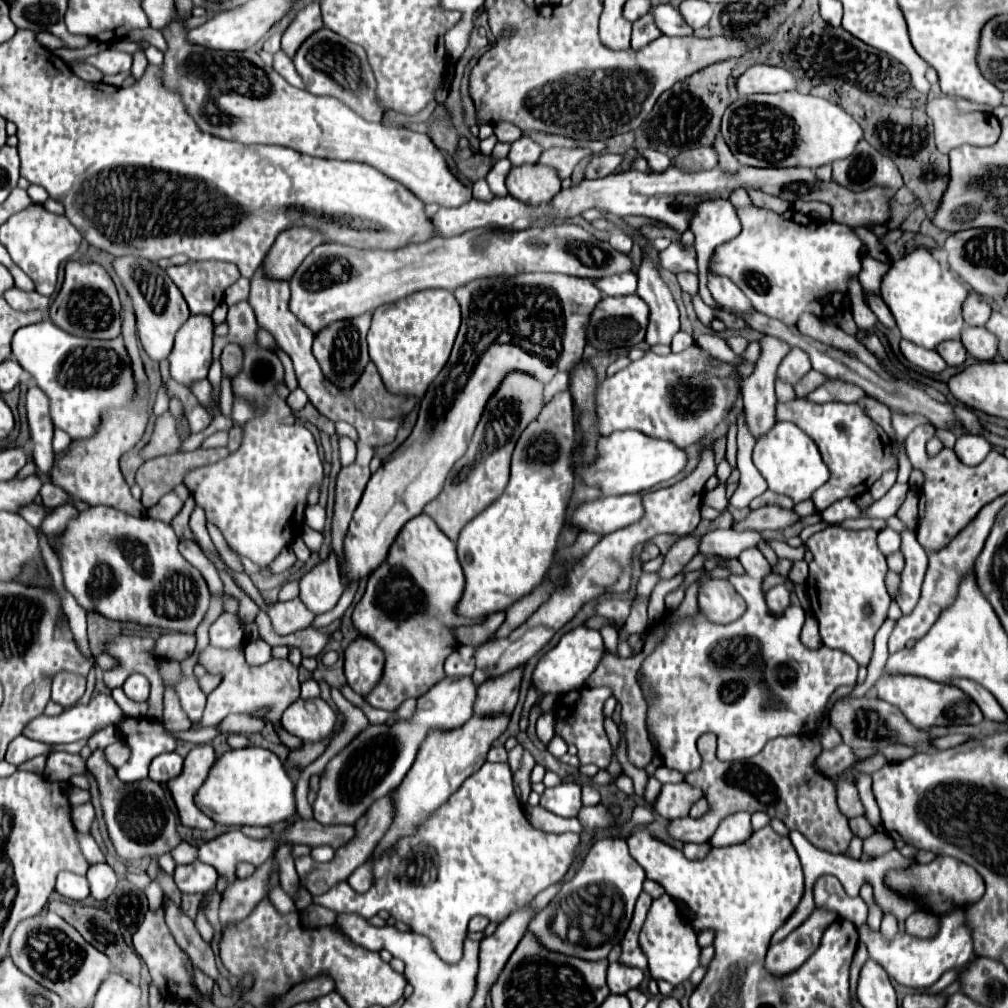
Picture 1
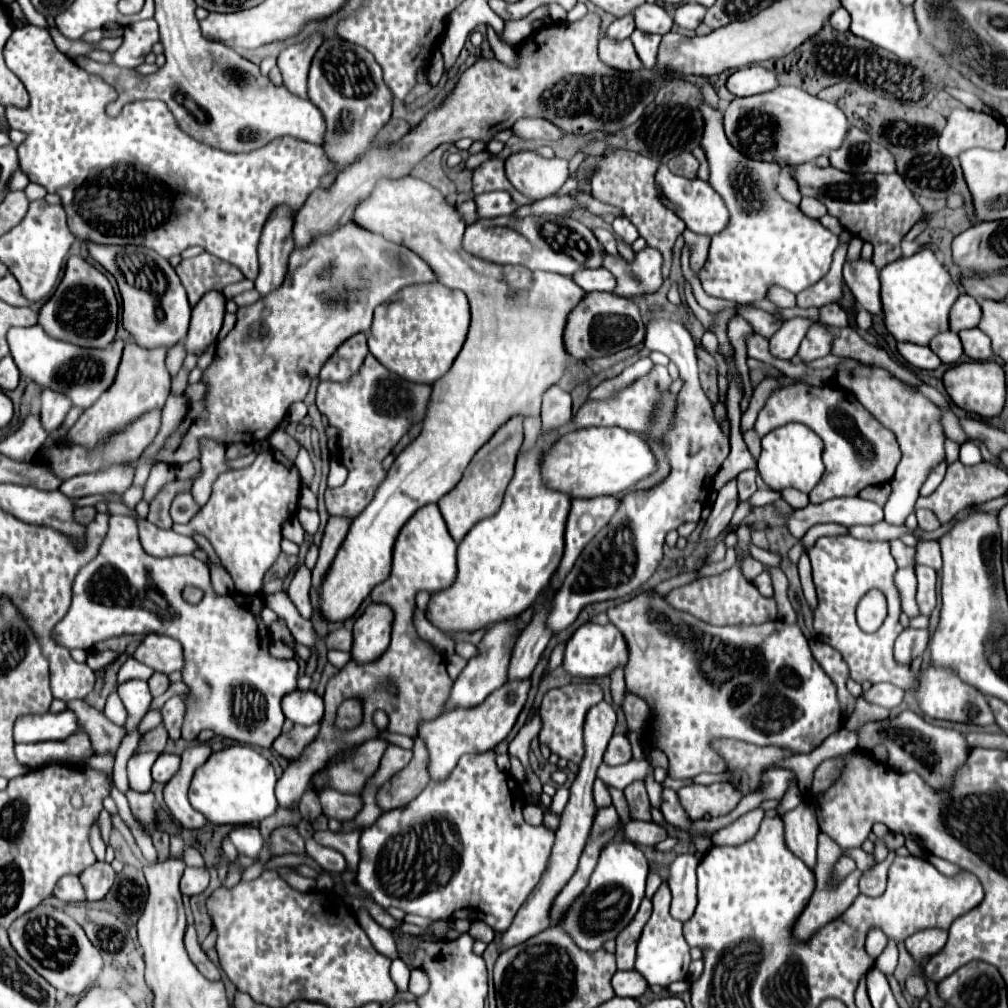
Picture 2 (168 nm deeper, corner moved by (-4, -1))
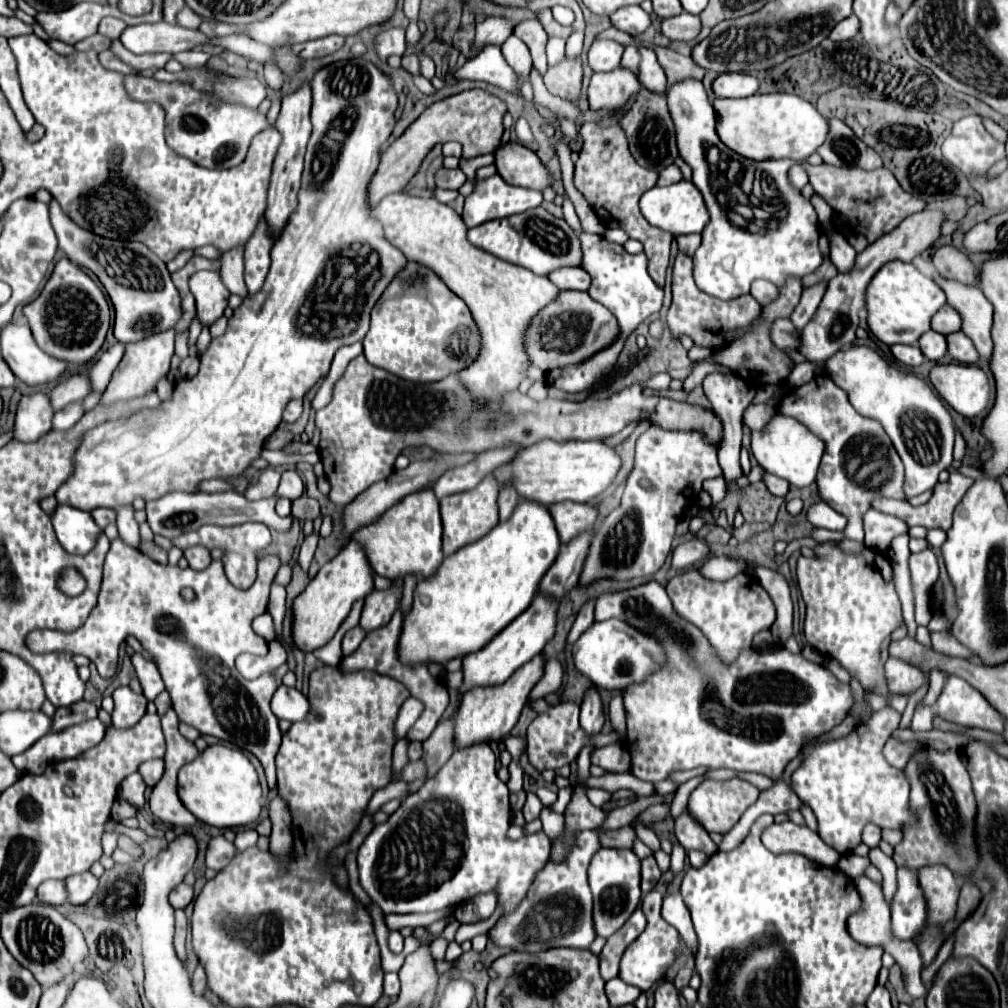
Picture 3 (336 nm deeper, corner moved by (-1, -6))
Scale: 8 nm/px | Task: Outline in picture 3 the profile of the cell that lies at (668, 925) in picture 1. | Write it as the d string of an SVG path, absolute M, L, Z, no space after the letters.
M652 890L650 894L644 896L642 900L642 912L646 914L646 930L638 936L636 942L632 942L628 946L628 950L622 956L620 962L620 978L632 986L638 986L642 992L656 988L660 984L660 980L668 974L668 970L672 968L672 964L682 956L682 944L680 944L680 934L676 928L672 928L662 916L660 916L660 908L662 908L662 894Z

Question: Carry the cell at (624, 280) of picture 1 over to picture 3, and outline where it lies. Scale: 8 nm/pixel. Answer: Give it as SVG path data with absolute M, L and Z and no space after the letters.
M558 268L548 274L548 278L560 288L560 290L582 290L586 292L590 288L592 278L584 268Z

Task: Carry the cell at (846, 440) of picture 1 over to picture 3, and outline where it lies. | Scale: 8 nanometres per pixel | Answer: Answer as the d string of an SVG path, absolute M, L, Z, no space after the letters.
M824 374L786 394L780 400L778 412L796 418L826 444L816 478L818 494L830 508L842 512L848 518L847 526L843 530L845 538L856 542L863 541L862 514L870 508L872 498L904 498L904 466L894 446L890 444L890 438L886 436L884 428L876 420L860 416L848 402L846 392Z

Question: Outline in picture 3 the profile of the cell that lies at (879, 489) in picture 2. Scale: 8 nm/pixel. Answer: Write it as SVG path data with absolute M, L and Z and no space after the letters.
M952 472L948 482L938 482L934 486L932 498L922 506L912 506L908 500L896 498L876 498L872 500L872 506L884 514L892 514L904 520L908 526L948 530L952 524L954 508L958 506L958 502L964 498L972 484L974 484L972 478L960 472Z

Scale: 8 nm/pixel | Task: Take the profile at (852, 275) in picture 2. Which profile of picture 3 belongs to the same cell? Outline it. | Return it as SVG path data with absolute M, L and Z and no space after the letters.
M834 232L832 234L832 240L830 240L830 260L832 264L838 268L840 274L844 272L850 272L856 264L856 250L844 240L844 236L840 236L840 232Z

